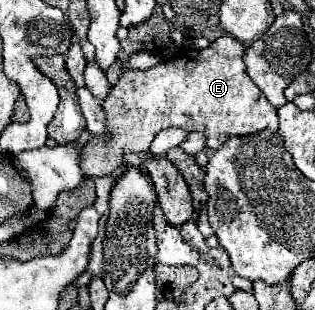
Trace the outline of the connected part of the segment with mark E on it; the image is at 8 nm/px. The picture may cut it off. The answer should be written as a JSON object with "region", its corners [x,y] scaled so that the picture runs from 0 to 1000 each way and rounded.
{"region":[[[708,113],[676,132],[657,158],[575,158],[549,190],[530,190],[479,223],[390,223],[371,274],[346,294],[327,352],[340,371],[340,416],[352,448],[295,442],[257,500],[257,539],[276,571],[333,571],[365,558],[390,532],[397,494],[467,494],[492,435],[530,410],[575,410],[587,423],[638,423],[657,442],[663,481],[695,481],[721,442],[803,435],[835,416],[879,423],[879,352],[848,326],[848,313],[790,255],[771,203],[778,152],[733,113]]]}

